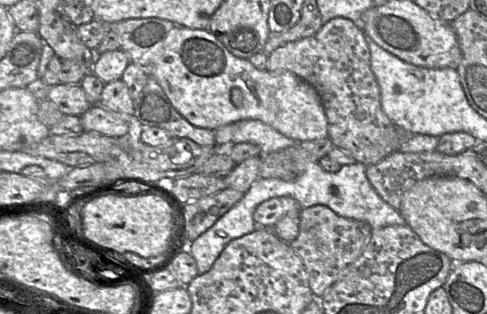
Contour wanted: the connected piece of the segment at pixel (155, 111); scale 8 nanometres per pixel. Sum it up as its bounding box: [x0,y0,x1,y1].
[133,75,215,146]

